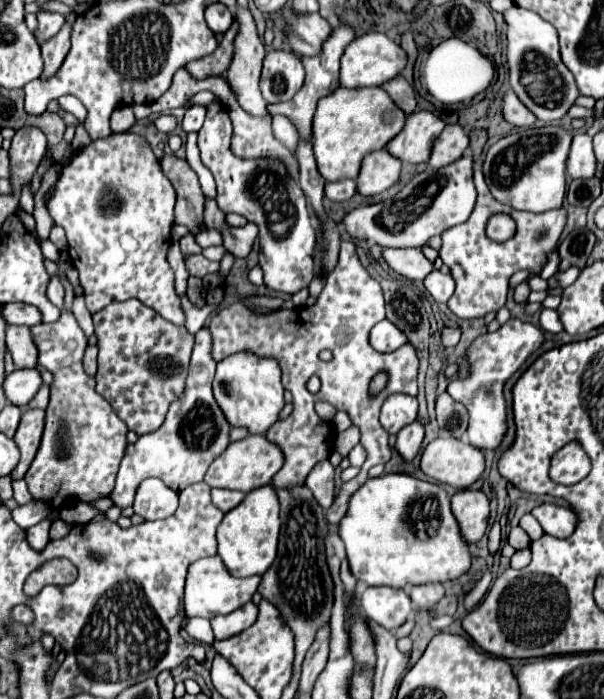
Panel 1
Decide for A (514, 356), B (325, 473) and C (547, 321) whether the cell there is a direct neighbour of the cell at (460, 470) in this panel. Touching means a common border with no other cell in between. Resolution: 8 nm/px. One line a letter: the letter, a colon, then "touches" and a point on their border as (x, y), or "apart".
A: touches (472, 444)
B: apart
C: apart

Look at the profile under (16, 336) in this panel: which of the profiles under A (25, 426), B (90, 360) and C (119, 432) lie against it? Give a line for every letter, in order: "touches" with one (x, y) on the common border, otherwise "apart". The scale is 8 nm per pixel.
A: apart
B: apart
C: touches (34, 344)

